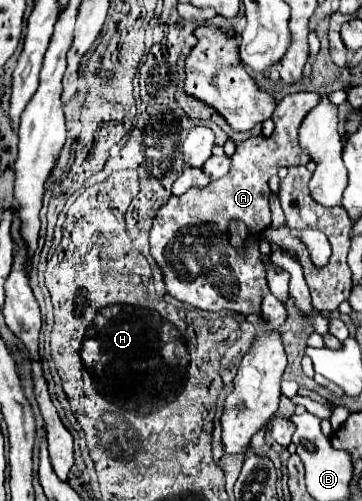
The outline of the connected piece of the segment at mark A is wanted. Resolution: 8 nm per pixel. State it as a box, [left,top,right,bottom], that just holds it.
[149,92,317,316]

